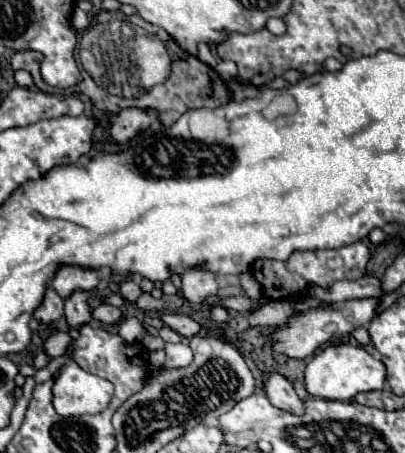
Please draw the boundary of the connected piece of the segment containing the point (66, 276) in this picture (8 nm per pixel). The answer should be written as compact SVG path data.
M64 266L60 268L60 272L56 274L56 278L50 282L50 288L62 296L68 298L78 290L90 292L94 290L98 284L98 276L96 270L84 270L84 268L72 268L72 266Z

